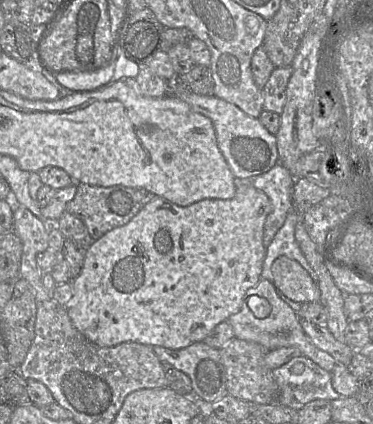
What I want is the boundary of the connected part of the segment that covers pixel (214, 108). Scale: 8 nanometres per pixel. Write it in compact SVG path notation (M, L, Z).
M175 81L169 82L169 94L186 102L193 111L208 117L214 126L218 147L227 161L235 178L249 178L269 171L279 159L276 135L271 134L258 118L251 117L236 105L229 103L215 95L205 96L195 94L183 87L178 87Z

